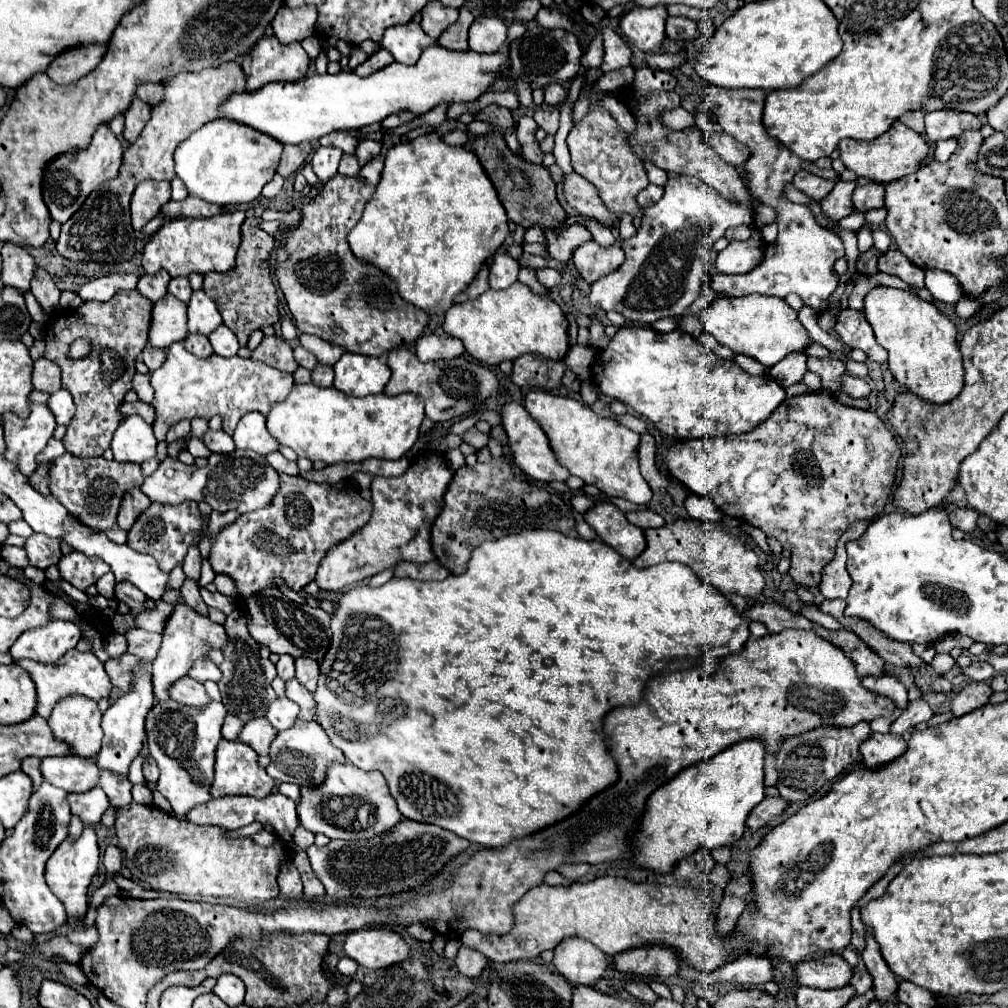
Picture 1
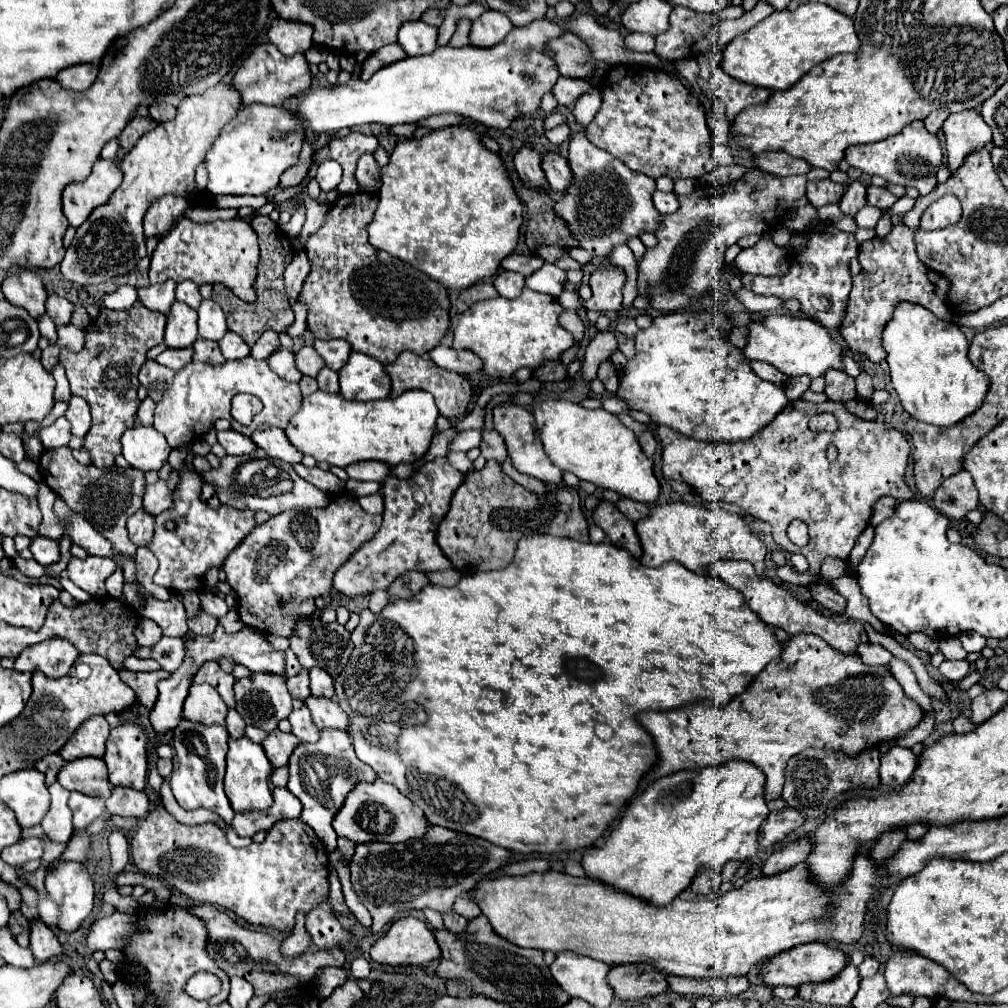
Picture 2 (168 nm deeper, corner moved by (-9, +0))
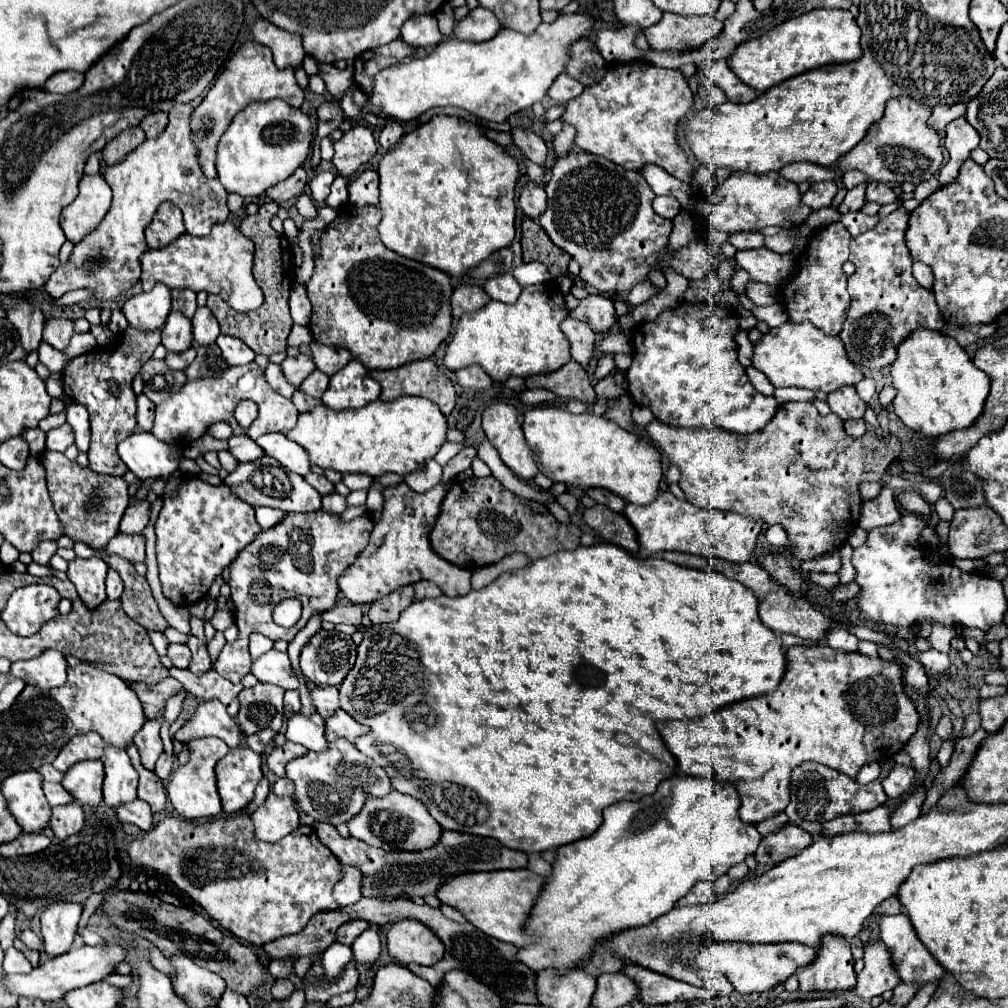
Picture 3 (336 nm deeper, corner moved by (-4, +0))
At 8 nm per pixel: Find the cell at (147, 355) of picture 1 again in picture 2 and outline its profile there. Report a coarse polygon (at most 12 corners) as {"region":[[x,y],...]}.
{"region":[[166,348],[156,362],[180,370],[192,360],[192,348]]}

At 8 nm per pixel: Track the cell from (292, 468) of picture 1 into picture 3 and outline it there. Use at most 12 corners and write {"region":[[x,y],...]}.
{"region":[[315,472],[305,476],[321,496],[333,494],[333,486],[325,476]]}

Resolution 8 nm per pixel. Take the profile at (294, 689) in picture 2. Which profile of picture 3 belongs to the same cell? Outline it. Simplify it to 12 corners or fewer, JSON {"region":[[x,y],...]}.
{"region":[[297,690],[285,692],[285,714],[293,716],[301,708]]}

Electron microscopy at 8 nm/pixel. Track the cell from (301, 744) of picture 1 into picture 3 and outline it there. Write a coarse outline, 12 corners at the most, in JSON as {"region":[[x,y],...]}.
{"region":[[349,740],[287,764],[301,810],[333,826],[369,794],[387,772]]}

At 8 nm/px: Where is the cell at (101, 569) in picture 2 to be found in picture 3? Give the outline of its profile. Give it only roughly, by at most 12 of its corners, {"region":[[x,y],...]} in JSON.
{"region":[[75,558],[67,576],[87,608],[105,596],[107,564]]}

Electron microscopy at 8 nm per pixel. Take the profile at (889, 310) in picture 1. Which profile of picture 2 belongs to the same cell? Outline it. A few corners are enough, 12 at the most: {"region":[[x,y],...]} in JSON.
{"region":[[900,302],[884,328],[912,418],[952,426],[988,378],[956,324]]}

